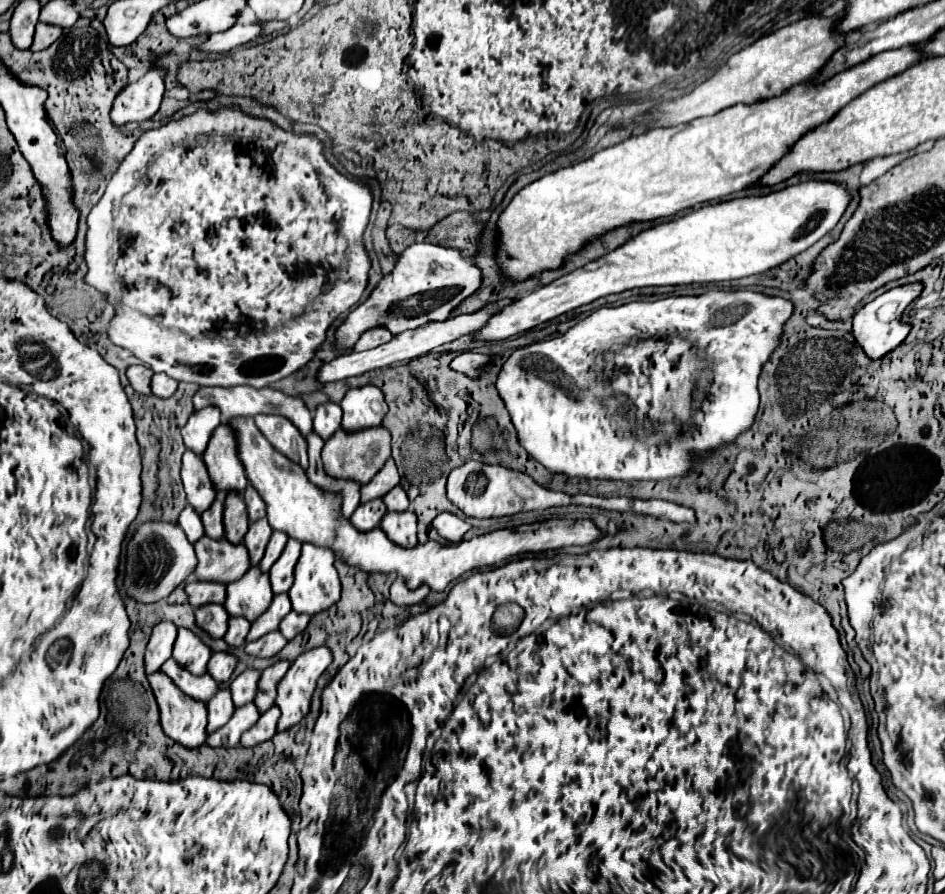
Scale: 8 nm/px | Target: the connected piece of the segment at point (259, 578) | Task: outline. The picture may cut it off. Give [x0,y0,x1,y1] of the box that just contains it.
[224,567,272,621]

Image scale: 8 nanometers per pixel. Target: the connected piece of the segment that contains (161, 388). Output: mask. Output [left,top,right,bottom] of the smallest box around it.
[152,373,178,399]

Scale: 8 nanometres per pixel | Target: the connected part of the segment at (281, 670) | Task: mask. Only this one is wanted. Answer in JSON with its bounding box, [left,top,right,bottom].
[254,661,290,713]

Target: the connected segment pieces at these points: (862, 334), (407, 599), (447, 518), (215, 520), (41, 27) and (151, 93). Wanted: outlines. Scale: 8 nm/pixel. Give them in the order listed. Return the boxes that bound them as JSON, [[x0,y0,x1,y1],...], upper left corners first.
[[852,281,924,359],[390,579,430,607],[432,511,470,543],[202,493,224,539],[32,23,62,51],[110,65,168,125]]

